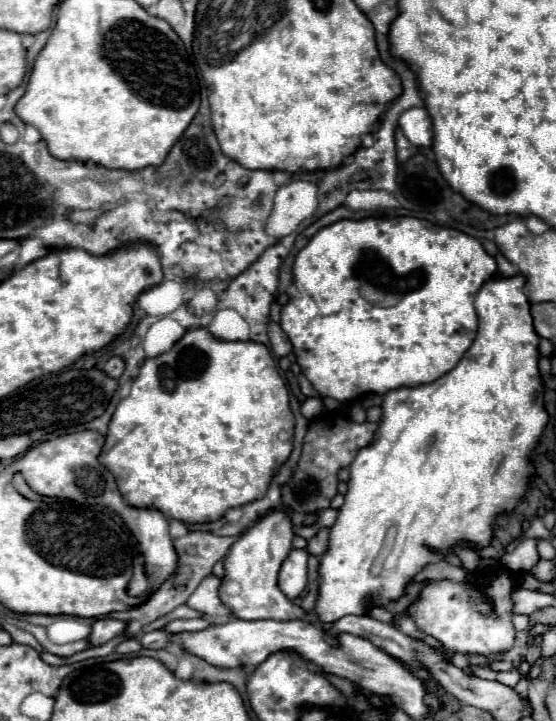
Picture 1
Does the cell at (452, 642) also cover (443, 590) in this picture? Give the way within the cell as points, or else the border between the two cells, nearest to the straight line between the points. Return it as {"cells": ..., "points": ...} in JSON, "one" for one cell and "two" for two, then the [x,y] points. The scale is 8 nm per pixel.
{"cells":"one","points":[[450,632],[450,623]]}

